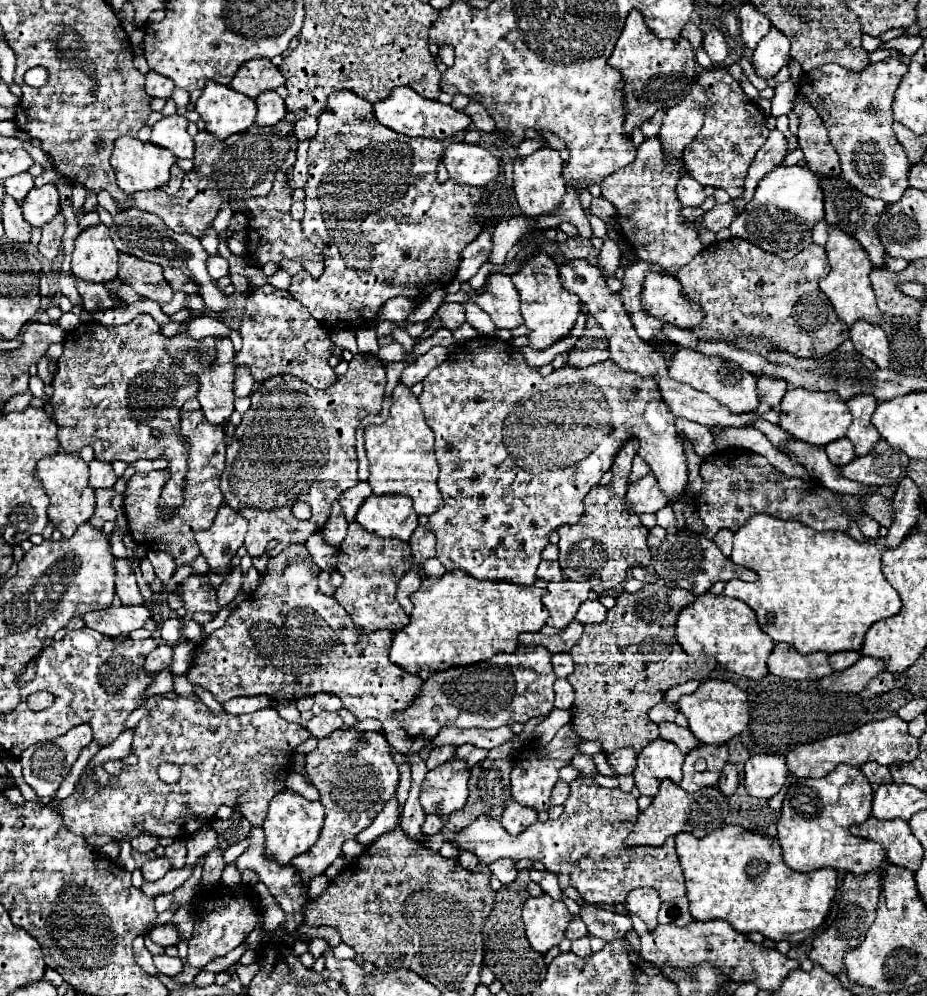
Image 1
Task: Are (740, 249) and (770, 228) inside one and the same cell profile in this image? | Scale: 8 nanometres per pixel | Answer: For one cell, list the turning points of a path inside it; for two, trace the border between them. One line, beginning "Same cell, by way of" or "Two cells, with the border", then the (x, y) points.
Two cells, with the border (732, 237), (748, 240), (751, 244), (755, 244), (756, 247), (762, 248), (765, 252), (780, 256)

